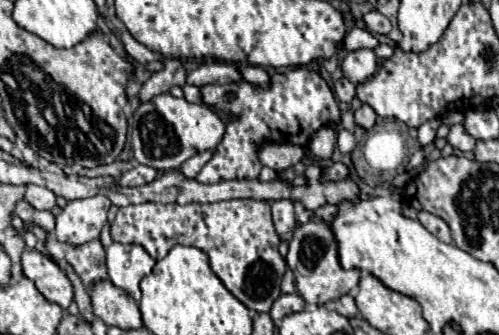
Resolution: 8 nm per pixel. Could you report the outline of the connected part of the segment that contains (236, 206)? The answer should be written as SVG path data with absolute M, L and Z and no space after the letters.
M230 199L188 205L128 205L118 209L110 231L114 241L142 245L156 261L164 259L174 245L202 249L208 255L212 271L218 275L224 287L250 311L270 311L272 303L280 297L280 281L286 263L278 253L278 235L272 225L268 201Z

